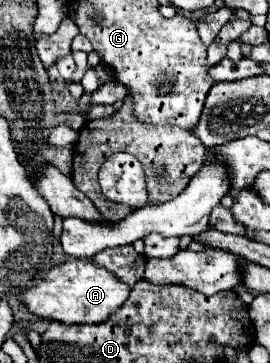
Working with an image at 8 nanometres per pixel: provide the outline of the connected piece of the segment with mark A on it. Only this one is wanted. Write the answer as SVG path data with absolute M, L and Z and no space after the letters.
M69 258L67 262L53 266L41 280L41 284L25 290L23 302L39 318L51 318L65 324L99 324L105 322L117 308L121 308L121 304L129 296L129 290L131 288L125 282L119 282L115 274L103 270L101 266L95 266L95 262Z

